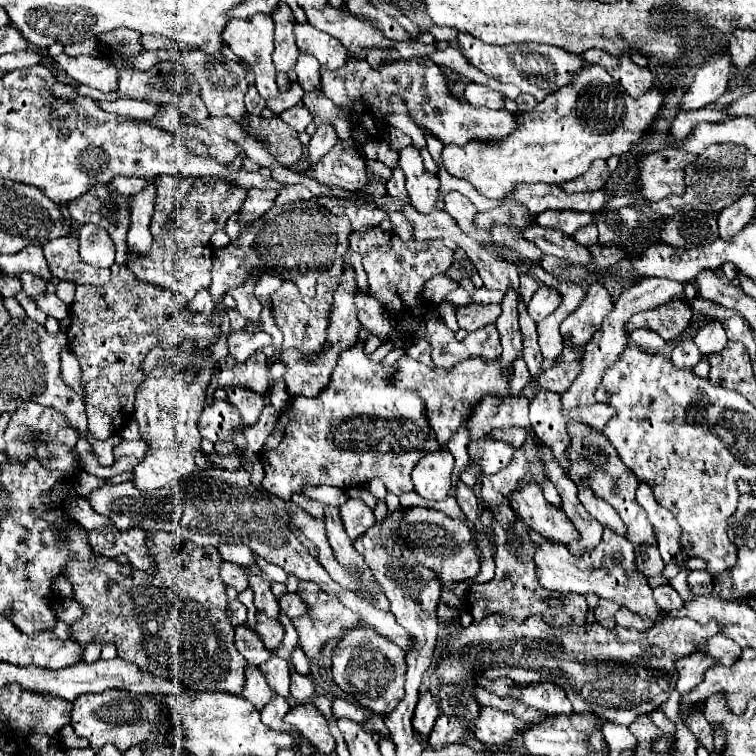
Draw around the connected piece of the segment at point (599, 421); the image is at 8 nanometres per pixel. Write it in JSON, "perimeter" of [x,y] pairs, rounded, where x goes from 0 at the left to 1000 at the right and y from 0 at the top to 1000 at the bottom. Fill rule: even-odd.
{"perimeter":[[[799,533],[780,536],[778,541],[746,541],[746,546],[754,554],[772,557],[778,562],[788,562],[788,567],[799,567],[804,562],[804,557],[810,552],[815,552],[815,541],[810,541],[807,536],[799,536]]]}

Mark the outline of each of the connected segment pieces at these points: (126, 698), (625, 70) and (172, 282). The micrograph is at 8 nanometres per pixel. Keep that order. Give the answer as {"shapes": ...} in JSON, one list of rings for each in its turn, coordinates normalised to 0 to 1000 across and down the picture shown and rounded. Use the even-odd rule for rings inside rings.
{"shapes":[[[[146,911],[143,917],[116,917],[101,922],[95,930],[93,959],[103,975],[114,975],[124,993],[132,993],[138,985],[148,983],[159,993],[167,993],[175,985],[206,980],[214,964],[222,967],[217,959],[217,938],[201,919],[177,919],[177,917],[159,917]]],[[[778,65],[778,70],[772,70],[772,78],[783,86],[796,86],[815,107],[820,107],[831,123],[839,123],[839,128],[852,126],[868,112],[860,91],[841,86],[831,73],[807,73],[799,67]]],[[[214,230],[206,233],[204,241],[208,254],[198,295],[201,327],[190,339],[172,340],[167,351],[180,364],[180,369],[241,388],[251,398],[265,382],[278,380],[278,311],[286,303],[294,303],[299,290],[320,274],[325,253],[312,245],[302,245],[299,239],[280,239],[280,234],[257,237]],[[225,292],[230,292],[230,300],[222,300]]]]}

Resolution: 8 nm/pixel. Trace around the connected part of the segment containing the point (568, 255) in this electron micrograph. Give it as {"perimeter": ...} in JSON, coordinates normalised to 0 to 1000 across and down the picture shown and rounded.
{"perimeter":[[[701,298],[698,303],[690,306],[690,313],[696,319],[709,321],[717,329],[717,335],[722,335],[722,337],[751,343],[754,348],[765,348],[765,351],[778,351],[778,345],[780,345],[778,329],[770,327],[767,321],[762,321],[757,313],[746,311],[743,306],[725,303],[717,298]]]}

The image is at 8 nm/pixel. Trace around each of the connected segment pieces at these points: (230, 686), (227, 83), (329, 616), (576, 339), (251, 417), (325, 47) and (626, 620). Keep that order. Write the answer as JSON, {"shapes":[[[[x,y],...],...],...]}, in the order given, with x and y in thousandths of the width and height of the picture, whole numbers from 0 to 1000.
{"shapes":[[[[193,702],[193,710],[193,724],[201,724],[209,745],[209,755],[198,763],[130,731],[119,742],[87,742],[82,761],[93,769],[98,792],[111,803],[111,813],[93,827],[95,843],[108,853],[127,845],[151,848],[156,866],[167,874],[180,874],[185,885],[206,896],[228,896],[249,911],[317,919],[325,874],[307,853],[310,829],[299,816],[302,787],[291,766],[288,726],[265,724],[225,702]]],[[[249,67],[243,73],[243,83],[249,86],[249,97],[259,102],[265,110],[267,131],[278,147],[280,155],[304,155],[320,168],[328,165],[328,149],[323,139],[323,126],[328,120],[328,107],[320,86],[315,81],[307,81],[296,73],[275,73],[270,67]]],[[[397,766],[397,774],[394,774],[392,784],[399,790],[399,795],[407,800],[407,808],[410,808],[407,816],[386,819],[386,827],[394,835],[394,853],[399,856],[399,861],[405,864],[407,872],[418,872],[421,874],[426,856],[434,848],[439,848],[439,845],[452,845],[458,840],[458,835],[468,832],[476,824],[476,816],[468,808],[458,806],[444,790],[434,790],[431,784],[426,784],[423,776],[418,771],[413,771],[413,769]]],[[[783,374],[770,403],[741,430],[741,440],[749,448],[749,456],[772,459],[783,448],[783,443],[796,433],[799,419],[810,409],[812,401],[804,385],[794,374]]],[[[307,512],[307,515],[302,515],[302,528],[315,541],[323,565],[336,562],[341,557],[344,546],[347,546],[349,536],[352,536],[349,525],[333,520],[331,515],[323,515],[323,512]]],[[[392,30],[389,33],[392,60],[397,67],[418,75],[429,91],[450,91],[460,81],[460,67],[450,54],[437,49],[429,41],[415,38],[410,30]]],[[[820,803],[820,808],[812,813],[815,816],[815,827],[817,829],[828,829],[828,832],[841,832],[841,835],[854,835],[860,827],[865,827],[862,821],[852,821],[847,816],[841,816],[836,808]]]]}

